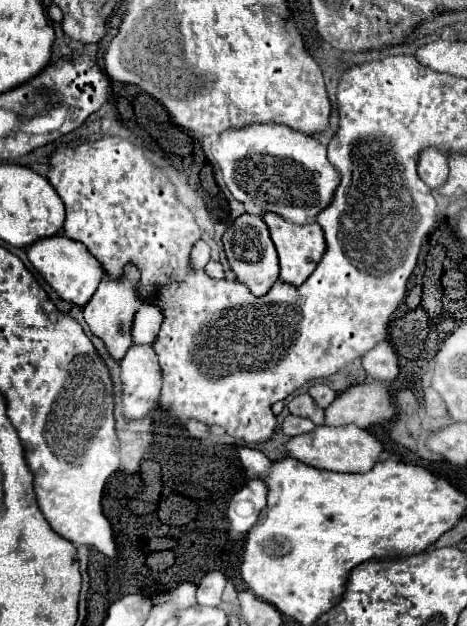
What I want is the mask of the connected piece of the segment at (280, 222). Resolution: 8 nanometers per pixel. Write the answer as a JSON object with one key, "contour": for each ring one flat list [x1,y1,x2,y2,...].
{"contour":[[266,212,262,216,262,220,268,224,272,242,276,246,276,250,278,250,278,258,280,258,280,280,288,282,288,284,300,286,314,272,316,264,320,262,320,258,322,258,322,254,326,250,322,228,318,224,298,226,298,224,292,224,288,220,284,220,282,216,278,216,274,212]]}

